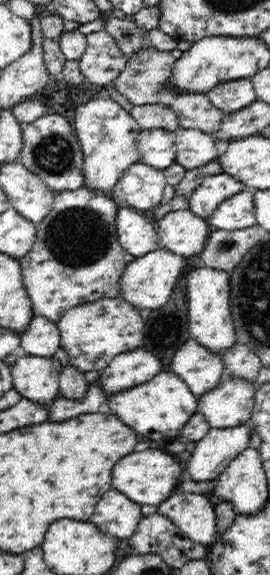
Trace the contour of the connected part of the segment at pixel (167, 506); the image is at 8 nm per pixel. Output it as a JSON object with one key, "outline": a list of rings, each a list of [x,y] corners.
{"outline":[[[175,492],[159,505],[158,513],[165,515],[182,533],[192,541],[210,547],[217,538],[217,513],[210,495]]]}

